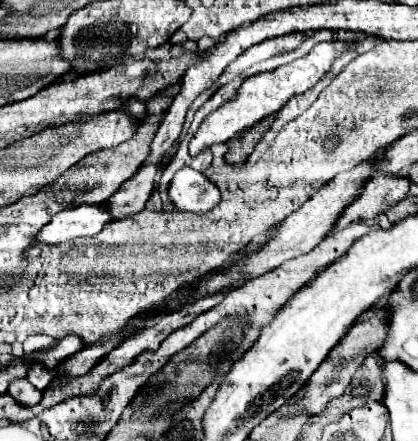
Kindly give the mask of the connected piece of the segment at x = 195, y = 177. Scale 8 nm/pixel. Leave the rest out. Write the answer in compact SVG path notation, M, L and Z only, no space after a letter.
M182 168L168 190L176 210L204 214L220 204L220 190L200 172Z

